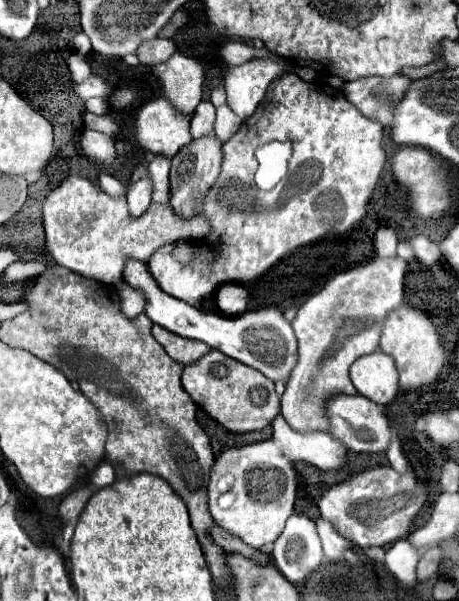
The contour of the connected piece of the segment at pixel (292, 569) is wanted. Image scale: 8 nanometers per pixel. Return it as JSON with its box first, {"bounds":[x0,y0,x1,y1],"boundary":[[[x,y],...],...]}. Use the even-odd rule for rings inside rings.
{"bounds":[271,514,323,582],"boundary":[[[301,514],[289,516],[285,530],[275,540],[271,556],[273,564],[289,582],[303,582],[323,562],[323,548],[315,522]]]}

